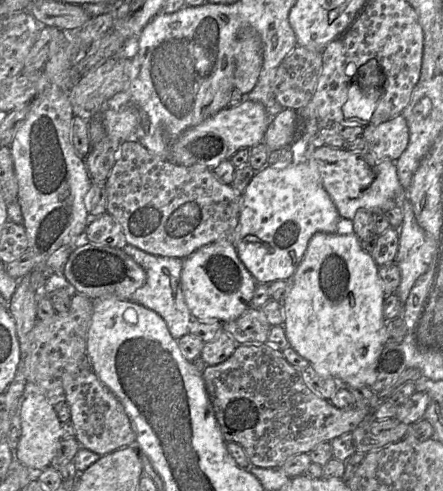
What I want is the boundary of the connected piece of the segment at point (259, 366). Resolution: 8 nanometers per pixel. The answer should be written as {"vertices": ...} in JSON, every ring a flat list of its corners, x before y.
{"vertices":[[268,342,238,345,228,359,202,372,224,440,241,445,251,466,280,467,297,454,352,432,371,416,369,409,339,409,318,397,305,384,301,372]]}

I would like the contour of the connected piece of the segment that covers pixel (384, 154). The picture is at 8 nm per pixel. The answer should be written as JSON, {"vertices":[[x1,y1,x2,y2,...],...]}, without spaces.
{"vertices":[[402,114,378,125,366,126,362,136,367,142,367,150,380,158,396,161,407,148,409,142,409,129]]}

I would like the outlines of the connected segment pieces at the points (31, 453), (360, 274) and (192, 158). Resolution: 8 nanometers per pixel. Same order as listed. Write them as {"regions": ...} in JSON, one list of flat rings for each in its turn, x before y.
{"regions":[[[24,394,21,402,21,437,16,449,20,463,32,472,41,472,50,467,61,441,61,422,53,404,41,394]],[[315,233,296,272,290,279,290,287,284,300,284,329,289,345,305,358,315,371,343,381,347,385,372,386,375,380,375,362,383,347,383,315,385,293,378,275,379,266,372,255,361,247,355,235]],[[255,101,226,107,202,123,183,132,172,144,170,160,181,166,206,166,210,169,230,159,240,149,251,149,263,142,271,117,265,107]]]}

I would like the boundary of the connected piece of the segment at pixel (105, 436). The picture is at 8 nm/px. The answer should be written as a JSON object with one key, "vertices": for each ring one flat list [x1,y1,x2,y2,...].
{"vertices":[[94,371,77,375,65,391,70,407,75,439,80,446,100,456,136,444,136,435,125,409,117,397,98,379]]}

